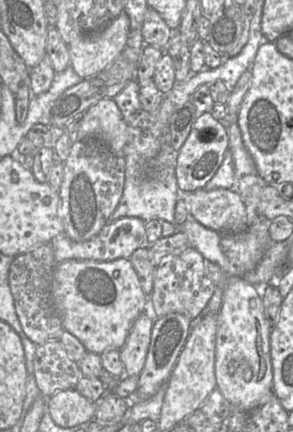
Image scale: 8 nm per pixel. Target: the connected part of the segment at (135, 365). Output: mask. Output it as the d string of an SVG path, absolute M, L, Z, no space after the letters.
M149 311L142 313L134 322L125 344L120 349L120 359L128 376L139 376L145 365L155 316Z

